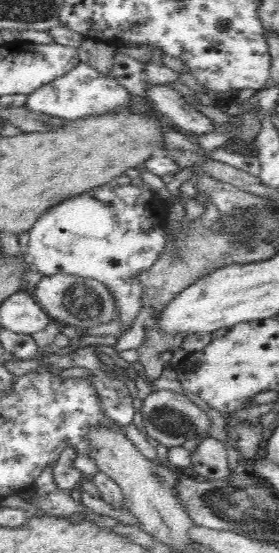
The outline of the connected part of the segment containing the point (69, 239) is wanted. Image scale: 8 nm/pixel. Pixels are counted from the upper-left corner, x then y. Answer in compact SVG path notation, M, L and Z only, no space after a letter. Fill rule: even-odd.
M114 182L106 183L104 186L86 190L84 193L77 196L66 198L62 203L49 207L42 215L33 223L33 226L29 229L30 241L28 251L26 253L27 258L35 265L36 269L44 276L51 276L56 274L66 274L71 276L80 276L90 278L91 280L101 281L112 293L115 301L115 306L118 306L120 310L120 320L122 320L122 326L126 328L126 331L130 329L132 320L137 316L142 305L143 287L139 282L139 275L150 269L154 265L158 258L162 257L164 249L167 245L166 240L166 213L168 212L168 205L164 199L159 197L156 192L152 191L148 185L143 187L135 187L134 185L120 186ZM157 200L160 203L160 217L154 213L150 207L151 203Z

